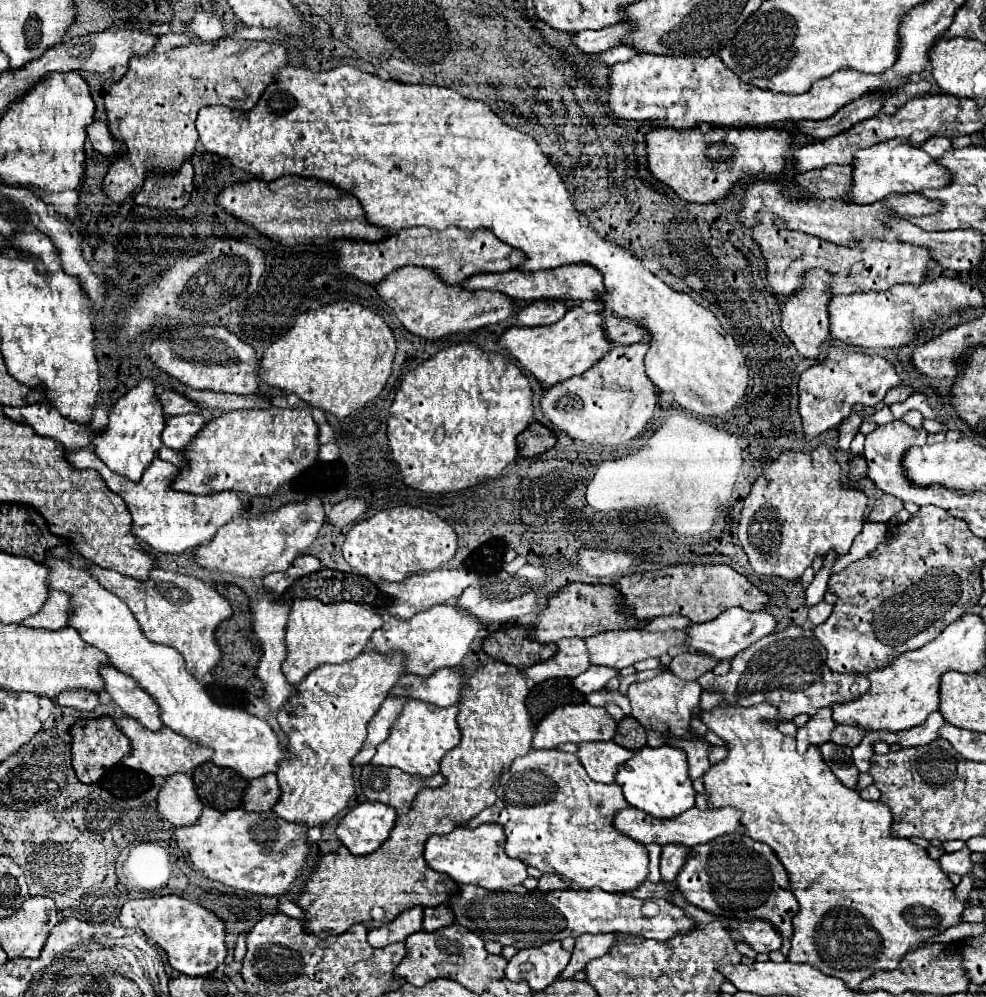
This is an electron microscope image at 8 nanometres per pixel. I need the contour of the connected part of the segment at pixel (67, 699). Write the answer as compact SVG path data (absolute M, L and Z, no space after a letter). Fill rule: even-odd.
M84 688L68 689L56 696L56 704L78 708L78 710L94 710L100 704L100 700L96 692L90 692Z

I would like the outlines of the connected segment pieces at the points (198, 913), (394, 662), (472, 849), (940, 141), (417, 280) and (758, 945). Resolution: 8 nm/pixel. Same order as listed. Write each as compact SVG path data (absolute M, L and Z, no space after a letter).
M158 896L146 900L130 900L122 906L120 924L124 928L142 928L152 944L158 944L174 970L188 976L206 976L216 970L226 958L224 944L224 922L218 920L210 910L182 898L182 896Z
M364 650L358 658L342 666L326 664L312 670L304 682L296 686L290 702L278 710L278 724L288 736L288 750L294 754L294 762L282 762L276 774L252 780L242 796L242 808L246 812L268 812L274 806L272 810L278 818L304 824L306 828L328 824L348 806L354 794L352 758L364 746L370 718L378 712L390 686L394 686L400 676L402 654L386 658L372 650Z
M482 824L476 830L454 828L450 834L430 836L424 846L424 858L432 870L448 874L458 884L476 884L488 890L510 888L522 884L528 874L524 862L506 856L504 840L504 830L494 824Z
M934 136L934 138L928 138L920 148L922 148L928 156L936 158L936 156L944 154L946 148L950 148L950 140L948 140L948 138L942 138L942 136Z
M412 266L398 268L388 274L380 284L376 284L376 292L394 310L408 332L426 340L440 340L442 336L456 332L472 332L482 326L502 322L512 312L512 300L506 300L506 296L500 296L498 292L462 290L460 286L442 282L432 270Z
M726 920L726 928L730 930L730 936L736 944L744 942L744 944L752 946L756 952L780 950L782 938L768 922L762 922L762 920L754 920L754 922Z

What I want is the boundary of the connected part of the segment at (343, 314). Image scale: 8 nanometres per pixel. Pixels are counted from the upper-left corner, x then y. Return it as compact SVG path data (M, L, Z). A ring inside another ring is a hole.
M340 300L300 314L290 332L264 352L258 376L264 384L296 394L302 402L344 420L384 390L394 352L394 334L382 316L360 304Z

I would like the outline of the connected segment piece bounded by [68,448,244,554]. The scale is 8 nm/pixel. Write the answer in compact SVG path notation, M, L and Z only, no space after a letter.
M84 448L80 452L68 452L70 464L76 468L92 468L96 470L106 486L122 496L126 502L130 514L132 514L132 534L150 544L158 552L168 552L168 554L180 554L188 548L196 548L200 544L206 544L214 538L216 530L230 522L234 516L240 516L242 512L242 500L238 498L236 492L218 492L218 494L206 494L206 496L196 496L196 494L186 494L186 492L176 492L172 490L172 480L178 474L178 468L174 464L168 464L160 458L154 458L154 462L146 468L144 476L140 482L132 482L126 476L114 474L96 454L92 448Z

